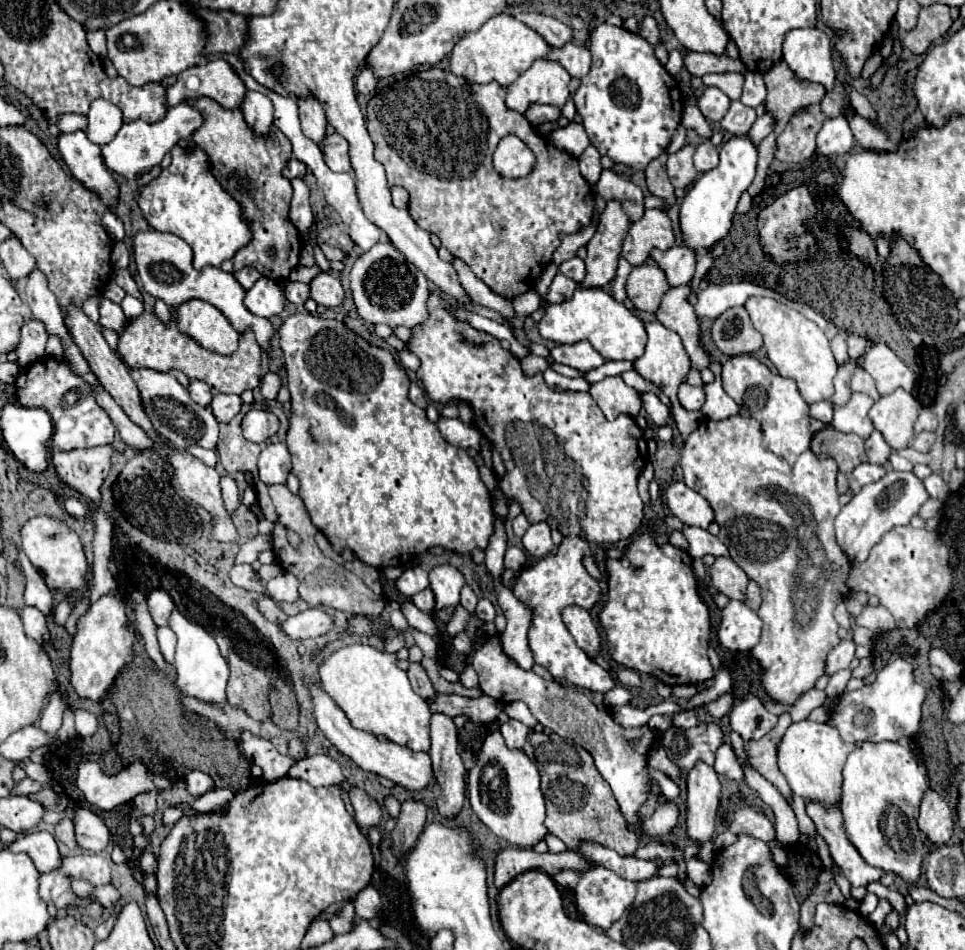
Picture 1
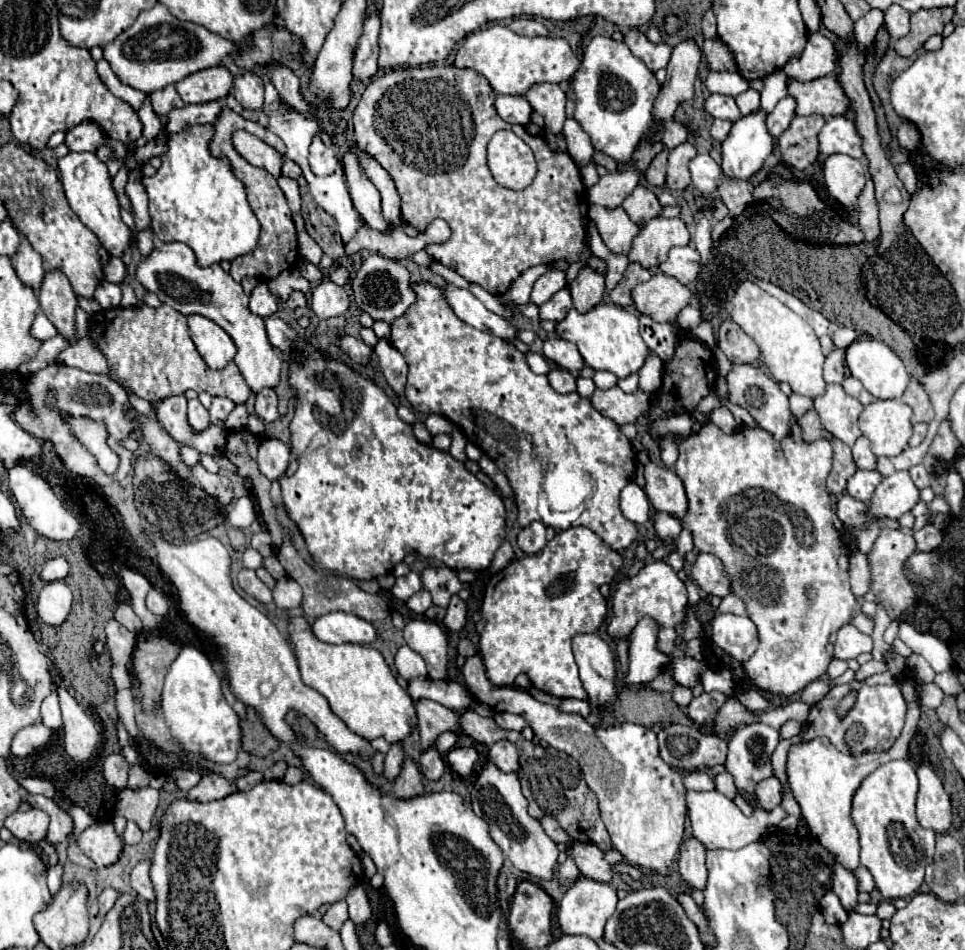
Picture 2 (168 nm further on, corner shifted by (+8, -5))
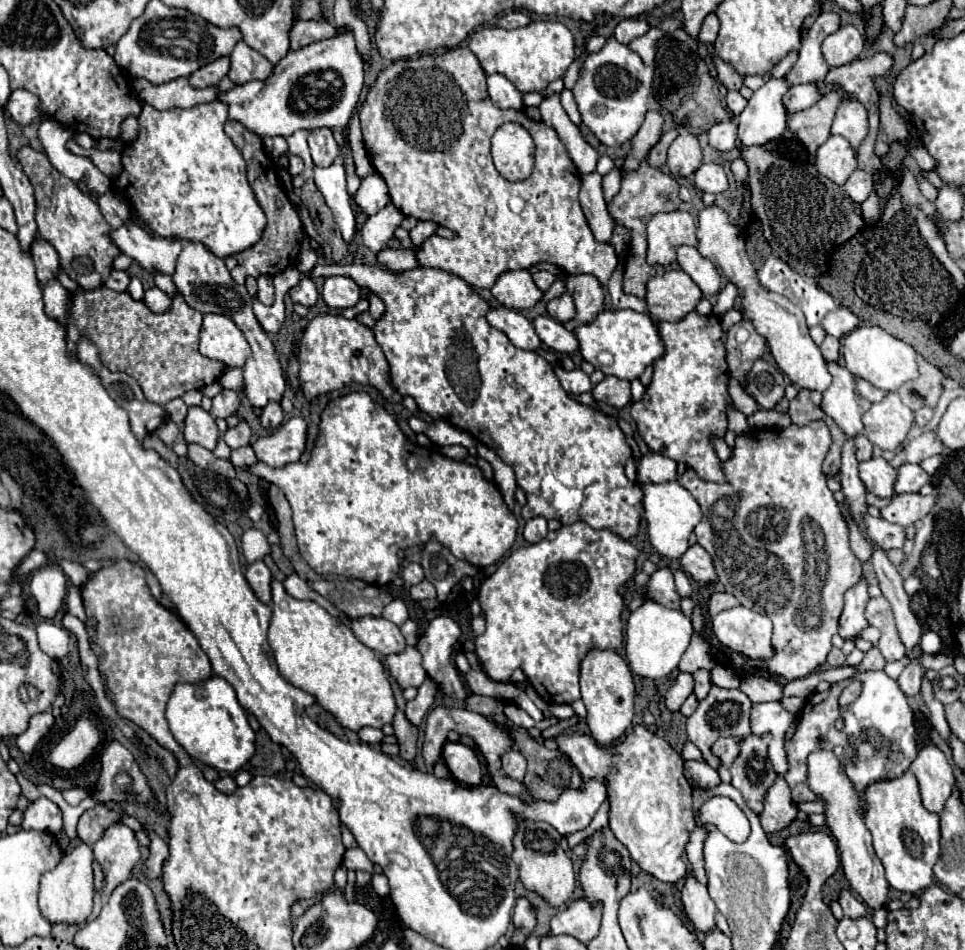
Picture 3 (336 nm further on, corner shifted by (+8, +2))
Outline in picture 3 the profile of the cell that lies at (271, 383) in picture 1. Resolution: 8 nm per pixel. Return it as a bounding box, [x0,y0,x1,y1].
[261,402,283,428]

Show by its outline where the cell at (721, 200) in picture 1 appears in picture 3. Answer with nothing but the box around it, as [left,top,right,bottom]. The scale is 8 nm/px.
[737,78,787,146]

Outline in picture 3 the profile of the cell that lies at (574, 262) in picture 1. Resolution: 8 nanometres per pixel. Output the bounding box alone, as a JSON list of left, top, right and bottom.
[533,270,555,292]

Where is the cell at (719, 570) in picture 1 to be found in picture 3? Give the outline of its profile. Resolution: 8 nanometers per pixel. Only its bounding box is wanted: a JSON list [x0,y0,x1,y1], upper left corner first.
[681,544,717,584]

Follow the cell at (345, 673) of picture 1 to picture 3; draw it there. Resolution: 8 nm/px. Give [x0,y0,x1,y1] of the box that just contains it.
[269,580,397,732]

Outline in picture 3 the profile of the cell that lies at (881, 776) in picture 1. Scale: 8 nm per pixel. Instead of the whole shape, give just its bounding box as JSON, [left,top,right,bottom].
[863,770,939,892]

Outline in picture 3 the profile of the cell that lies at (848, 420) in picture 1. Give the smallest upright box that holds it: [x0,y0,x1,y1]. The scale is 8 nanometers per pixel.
[821,362,871,436]

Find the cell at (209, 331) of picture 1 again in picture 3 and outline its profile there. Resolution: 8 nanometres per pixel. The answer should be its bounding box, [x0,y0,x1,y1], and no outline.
[199,314,251,368]

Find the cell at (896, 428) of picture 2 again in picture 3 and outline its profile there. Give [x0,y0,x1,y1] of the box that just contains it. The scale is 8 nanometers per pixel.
[863,392,913,450]

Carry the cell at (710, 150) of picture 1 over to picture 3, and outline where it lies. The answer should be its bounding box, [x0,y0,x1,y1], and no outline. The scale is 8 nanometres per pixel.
[695,162,727,194]

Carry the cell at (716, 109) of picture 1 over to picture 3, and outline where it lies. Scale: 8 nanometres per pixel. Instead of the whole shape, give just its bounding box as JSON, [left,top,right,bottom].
[725,90,747,116]

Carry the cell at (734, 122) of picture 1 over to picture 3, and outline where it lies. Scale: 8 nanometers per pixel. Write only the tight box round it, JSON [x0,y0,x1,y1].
[707,118,737,152]

